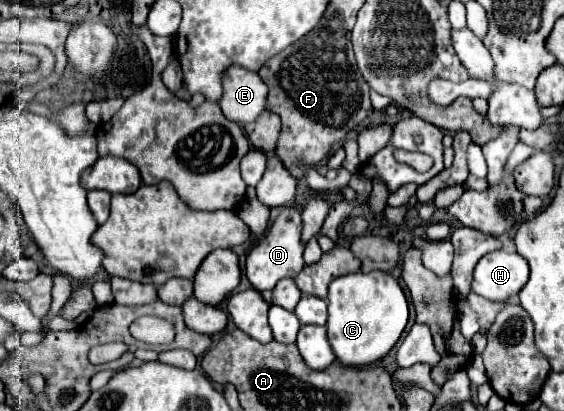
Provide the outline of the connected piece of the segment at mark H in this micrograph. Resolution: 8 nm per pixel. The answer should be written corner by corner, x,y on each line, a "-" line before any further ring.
498,249
478,261
472,279
472,291
490,301
506,301
512,295
518,295
526,281
528,263
518,253
506,253
504,249

